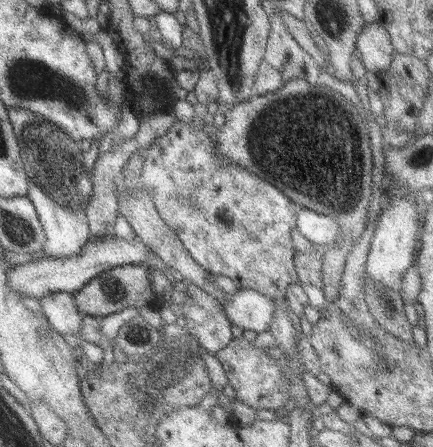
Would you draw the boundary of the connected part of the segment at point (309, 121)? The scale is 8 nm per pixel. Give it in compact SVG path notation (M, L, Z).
M295 78L263 95L252 92L248 100L232 105L223 115L224 124L218 126L212 135L213 149L221 162L245 168L274 186L295 205L330 216L338 225L338 237L341 239L322 253L319 262L324 297L326 301L336 301L346 254L364 230L370 202L370 143L363 115L357 105L329 89L329 85L324 85L322 81L320 85L311 85L301 78Z

